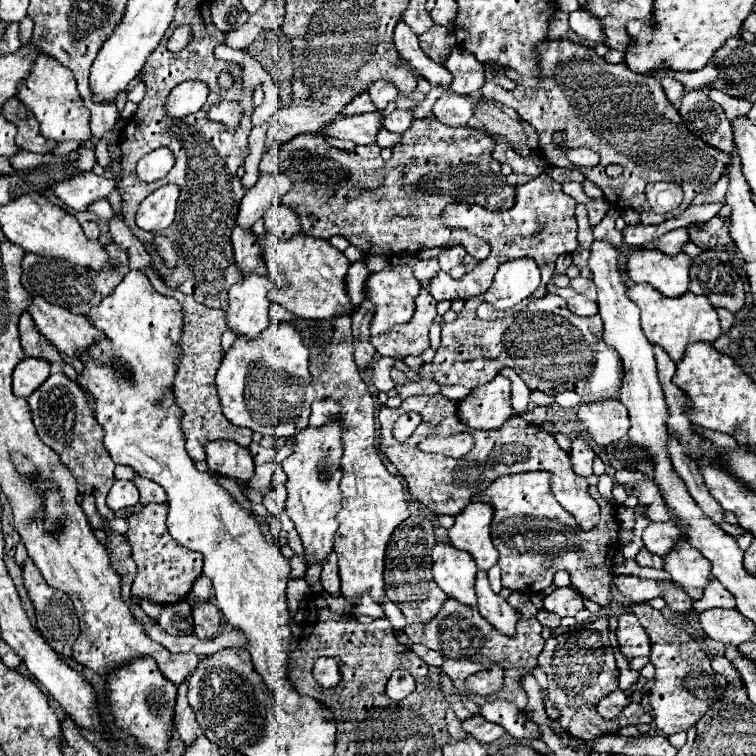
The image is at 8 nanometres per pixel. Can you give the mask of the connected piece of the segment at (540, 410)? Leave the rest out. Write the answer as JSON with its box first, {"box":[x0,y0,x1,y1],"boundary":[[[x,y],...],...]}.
{"box":[515,407,546,426],"boundary":[[[536,407],[532,411],[527,411],[524,414],[515,413],[515,415],[522,416],[529,424],[539,426],[546,419],[546,407]]]}

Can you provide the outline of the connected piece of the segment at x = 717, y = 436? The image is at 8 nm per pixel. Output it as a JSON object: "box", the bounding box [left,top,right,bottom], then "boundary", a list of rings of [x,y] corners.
{"box":[692,424,737,449],"boundary":[[[692,424],[692,429],[698,434],[702,434],[704,437],[712,440],[718,446],[722,448],[734,449],[737,446],[737,442],[728,434],[708,430],[705,428],[698,428],[698,425]]]}

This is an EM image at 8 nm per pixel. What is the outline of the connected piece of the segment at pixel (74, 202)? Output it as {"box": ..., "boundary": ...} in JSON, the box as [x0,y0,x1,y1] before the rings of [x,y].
{"box":[54,172,116,210],"boundary":[[[86,172],[86,176],[74,176],[74,180],[66,180],[62,184],[54,184],[56,196],[74,210],[88,210],[100,198],[108,198],[110,192],[116,190],[116,180],[106,176],[96,176]]]}

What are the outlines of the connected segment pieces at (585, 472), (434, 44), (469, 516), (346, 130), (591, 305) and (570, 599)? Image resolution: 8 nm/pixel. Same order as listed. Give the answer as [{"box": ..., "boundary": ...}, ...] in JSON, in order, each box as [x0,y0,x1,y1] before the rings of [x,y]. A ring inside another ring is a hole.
[{"box":[570,434,594,476],"boundary":[[[574,434],[572,446],[570,446],[570,462],[576,474],[580,476],[590,476],[592,474],[592,460],[594,460],[594,450],[588,446],[588,442],[580,436]]]},{"box":[420,26,456,62],"boundary":[[[436,26],[420,36],[420,48],[434,62],[440,62],[444,56],[448,56],[452,46],[456,46],[454,32],[450,32],[450,28],[444,28],[444,26]]]},{"box":[448,502,498,570],"boundary":[[[470,502],[448,530],[448,540],[458,550],[466,550],[480,570],[490,570],[498,562],[498,552],[492,544],[490,524],[492,508],[486,502]]]},{"box":[322,112,382,144],"boundary":[[[378,112],[360,114],[360,116],[338,116],[328,124],[322,134],[336,136],[342,140],[352,140],[356,144],[374,144],[378,132],[382,130],[382,118]]]},{"box":[568,296,598,316],"boundary":[[[576,296],[574,300],[570,300],[568,308],[576,316],[594,316],[594,314],[598,314],[598,304],[584,298],[584,296]]]},{"box":[542,586,584,616],"boundary":[[[564,586],[564,588],[556,588],[550,594],[544,594],[542,606],[544,610],[554,612],[558,616],[576,616],[584,608],[584,598],[578,590]]]}]

